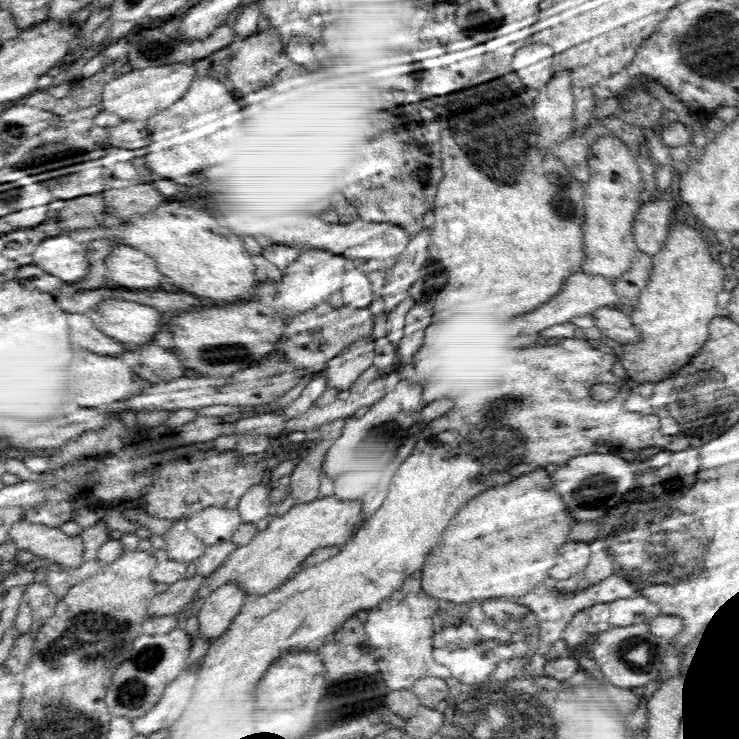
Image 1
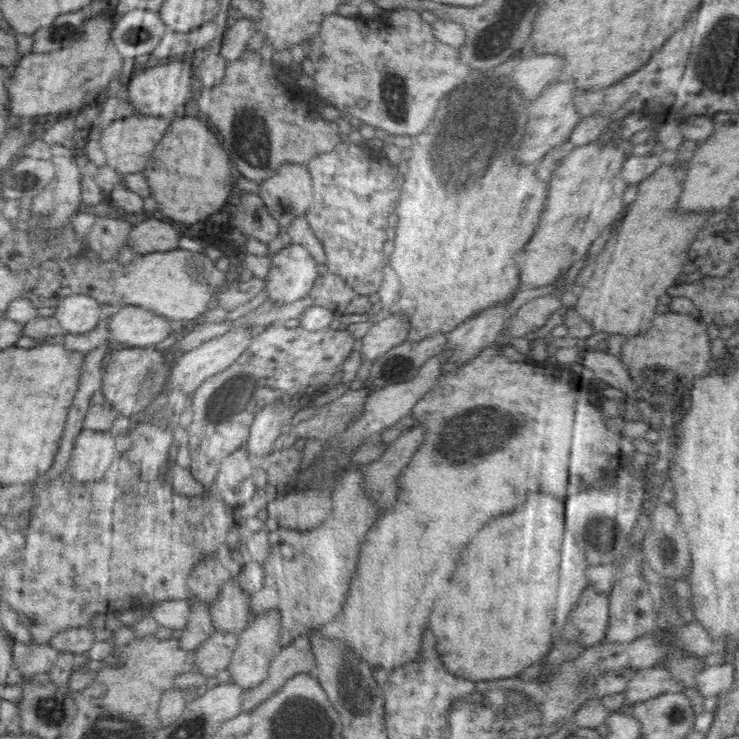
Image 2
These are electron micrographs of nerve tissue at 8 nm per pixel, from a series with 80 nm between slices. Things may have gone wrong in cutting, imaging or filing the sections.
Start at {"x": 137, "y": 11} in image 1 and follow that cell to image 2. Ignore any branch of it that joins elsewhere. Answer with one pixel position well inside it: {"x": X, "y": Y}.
{"x": 137, "y": 34}

